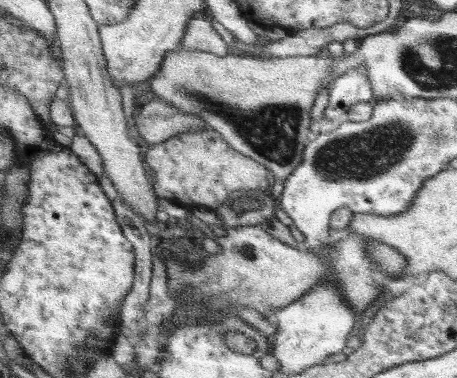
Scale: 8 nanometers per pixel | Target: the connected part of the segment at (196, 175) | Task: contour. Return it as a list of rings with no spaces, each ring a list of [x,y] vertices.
[[[214,129],[186,131],[169,138],[162,144],[152,145],[146,151],[146,164],[150,165],[150,171],[155,176],[154,188],[158,196],[180,206],[200,204],[215,210],[224,204],[233,192],[244,189],[268,189],[269,186],[266,179],[268,169],[238,152]]]

